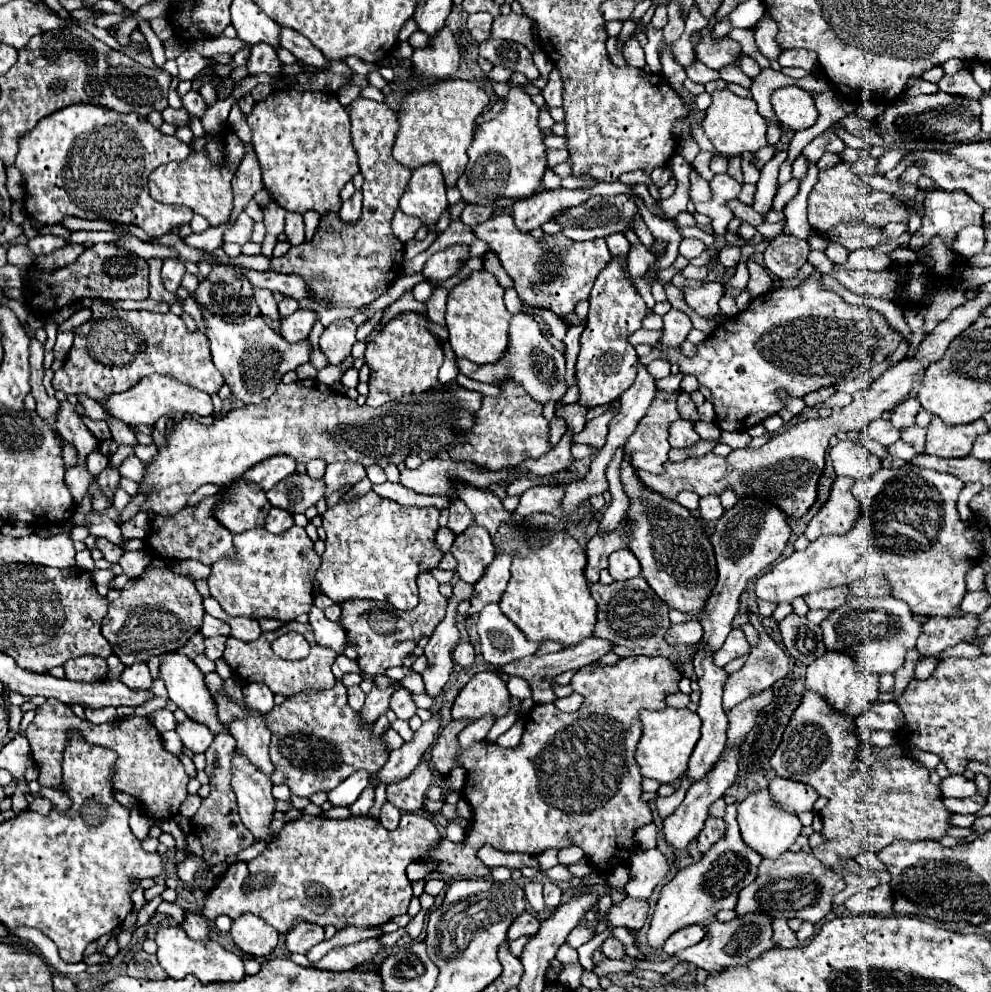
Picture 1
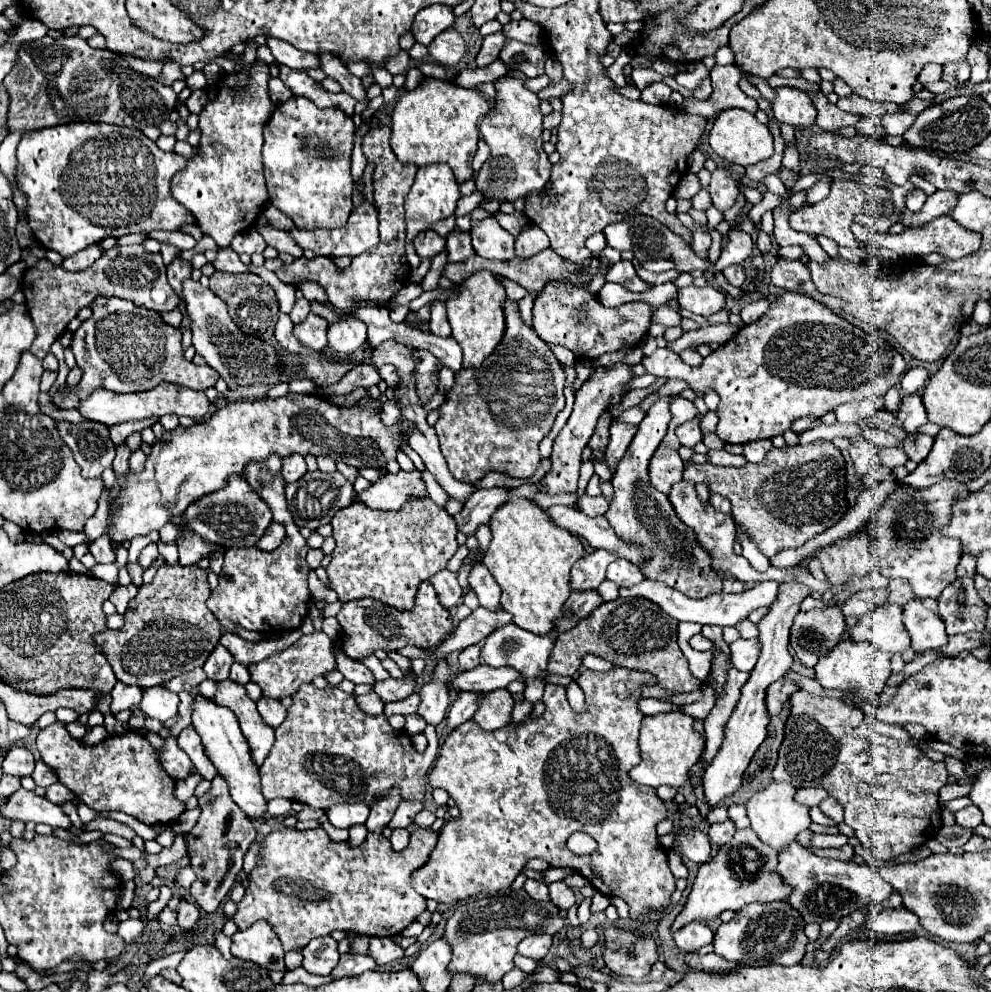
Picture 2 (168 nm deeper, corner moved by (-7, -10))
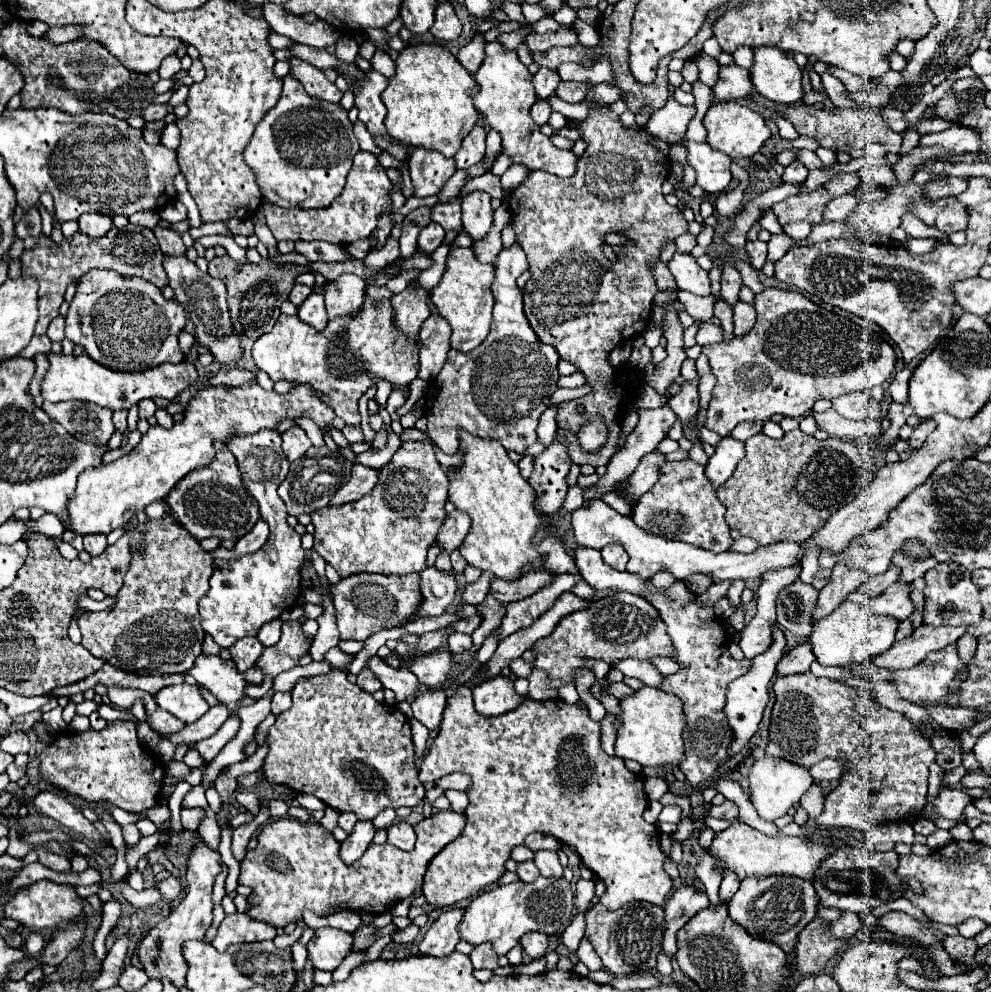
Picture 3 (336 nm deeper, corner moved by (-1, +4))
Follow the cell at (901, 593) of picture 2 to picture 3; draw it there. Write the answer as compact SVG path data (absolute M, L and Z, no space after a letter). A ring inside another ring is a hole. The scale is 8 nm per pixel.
M897 556L897 558L899 558L899 566L901 566L901 570L903 570L901 580L909 580L909 582L919 580L929 568L933 568L933 566L937 564L937 560L931 556L925 558L925 560L921 560L921 562L915 560L913 564L911 564L911 560L905 558L905 556Z

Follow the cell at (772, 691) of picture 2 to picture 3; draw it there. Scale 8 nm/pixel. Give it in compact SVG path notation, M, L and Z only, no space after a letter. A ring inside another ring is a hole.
M809 642L801 644L801 646L789 650L781 658L781 662L777 664L777 674L787 676L787 674L797 674L797 672L809 672L809 666L813 664L813 660L815 660L813 646Z

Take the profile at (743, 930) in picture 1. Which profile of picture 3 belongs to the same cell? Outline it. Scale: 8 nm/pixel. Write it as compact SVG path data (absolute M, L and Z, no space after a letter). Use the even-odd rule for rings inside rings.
M773 874L773 876L751 876L741 882L741 888L729 902L729 916L745 926L757 938L765 938L779 946L793 944L797 934L805 924L809 924L819 910L819 898L813 888L813 882L787 876L787 874Z

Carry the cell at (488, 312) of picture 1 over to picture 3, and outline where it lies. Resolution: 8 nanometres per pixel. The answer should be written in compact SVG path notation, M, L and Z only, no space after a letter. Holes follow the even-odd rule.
M453 248L449 252L447 270L441 282L431 290L431 302L453 328L451 348L459 352L469 352L487 338L493 310L491 280L493 280L493 266L477 262L471 248Z

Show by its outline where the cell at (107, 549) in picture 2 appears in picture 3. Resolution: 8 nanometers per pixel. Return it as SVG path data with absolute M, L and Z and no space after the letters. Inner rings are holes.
M83 536L83 546L91 556L99 556L107 548L107 536Z

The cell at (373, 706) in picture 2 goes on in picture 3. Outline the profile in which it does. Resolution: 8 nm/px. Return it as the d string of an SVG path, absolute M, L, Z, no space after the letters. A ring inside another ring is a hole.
M369 668L361 670L361 674L357 676L357 686L363 688L365 692L369 692L369 694L373 694L373 692L377 692L377 690L383 688L383 684L377 680L377 676Z

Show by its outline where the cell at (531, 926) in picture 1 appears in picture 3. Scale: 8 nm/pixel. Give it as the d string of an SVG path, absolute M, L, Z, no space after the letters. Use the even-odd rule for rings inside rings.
M529 932L529 936L521 938L521 948L531 956L531 960L541 960L547 954L549 940L547 936L541 936L541 932Z

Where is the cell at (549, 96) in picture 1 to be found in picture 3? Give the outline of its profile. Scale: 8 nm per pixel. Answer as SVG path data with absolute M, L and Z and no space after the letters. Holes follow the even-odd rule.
M537 100L537 102L533 104L533 108L531 108L531 118L533 118L533 122L535 122L537 126L547 124L549 114L551 114L551 106L549 106L547 100Z

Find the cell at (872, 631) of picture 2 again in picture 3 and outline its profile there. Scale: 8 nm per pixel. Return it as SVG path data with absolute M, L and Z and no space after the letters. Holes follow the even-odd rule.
M895 582L883 594L875 596L869 602L869 608L877 614L889 614L897 620L905 620L915 610L911 602L911 590L913 590L911 582Z

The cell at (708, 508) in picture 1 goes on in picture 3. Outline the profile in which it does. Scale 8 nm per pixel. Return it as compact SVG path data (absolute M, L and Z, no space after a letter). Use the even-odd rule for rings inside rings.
M731 436L721 438L721 442L715 448L715 454L709 458L705 466L705 472L709 474L713 488L719 488L733 474L733 468L743 456L745 456L745 446L741 440L735 440Z

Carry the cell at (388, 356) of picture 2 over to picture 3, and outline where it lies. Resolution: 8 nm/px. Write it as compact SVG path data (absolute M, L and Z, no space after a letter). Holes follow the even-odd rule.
M411 280L409 286L393 298L393 318L397 328L401 328L411 340L417 340L417 332L423 320L431 314L427 306L429 290L419 288L417 280Z

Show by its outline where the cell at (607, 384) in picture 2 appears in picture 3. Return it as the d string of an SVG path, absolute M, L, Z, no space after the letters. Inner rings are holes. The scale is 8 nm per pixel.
M557 438L541 456L535 458L529 484L535 490L535 508L541 516L555 514L561 508L567 494L565 476L569 466L571 464L569 456L565 456L565 446Z

